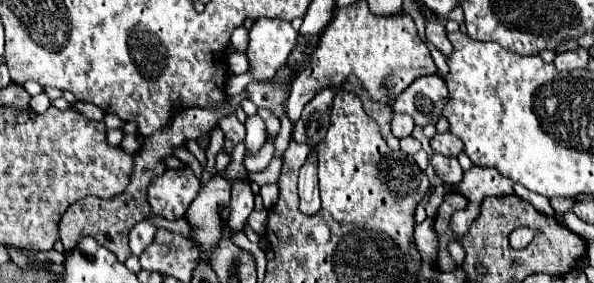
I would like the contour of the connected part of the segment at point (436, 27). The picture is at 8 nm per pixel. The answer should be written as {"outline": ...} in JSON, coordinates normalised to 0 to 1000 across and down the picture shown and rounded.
{"outline":[[[729,74],[729,81],[719,81],[719,110],[715,110],[715,138],[719,152],[732,159],[749,201],[756,201],[763,187],[763,166],[749,124],[749,88],[742,74]]]}

